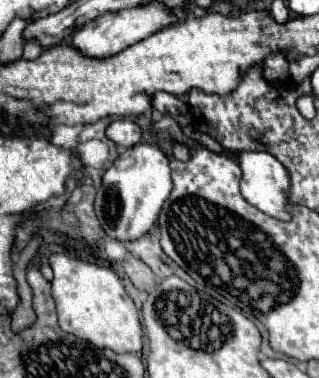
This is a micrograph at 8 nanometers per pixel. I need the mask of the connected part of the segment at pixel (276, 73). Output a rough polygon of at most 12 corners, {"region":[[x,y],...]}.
{"region":[[276,52],[264,60],[264,78],[282,82],[288,74],[288,60]]}

